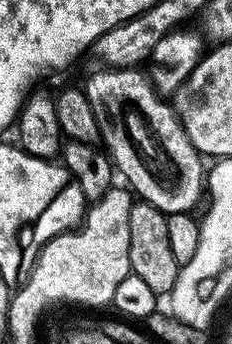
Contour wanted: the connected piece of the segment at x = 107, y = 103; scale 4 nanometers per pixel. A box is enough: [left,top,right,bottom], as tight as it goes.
[85,67,205,214]

